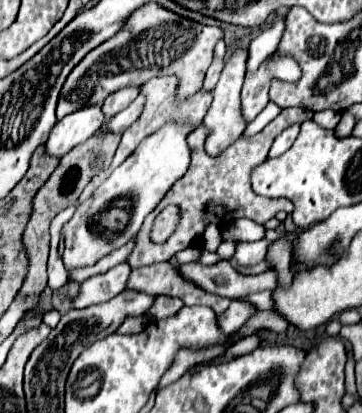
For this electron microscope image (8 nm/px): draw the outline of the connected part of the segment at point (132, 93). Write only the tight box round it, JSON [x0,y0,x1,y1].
[103,86,141,118]

